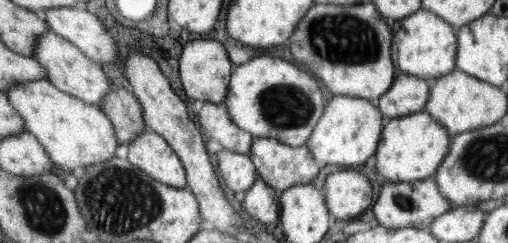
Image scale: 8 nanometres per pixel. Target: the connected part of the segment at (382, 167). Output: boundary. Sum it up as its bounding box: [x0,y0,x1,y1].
[375,111,451,182]

